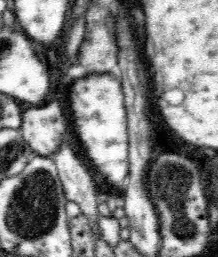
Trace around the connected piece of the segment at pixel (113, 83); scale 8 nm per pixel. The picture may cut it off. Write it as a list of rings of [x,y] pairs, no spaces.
[[[79,73],[70,83],[74,129],[82,142],[94,173],[104,176],[106,185],[124,187],[129,174],[128,124],[121,81],[110,73]]]

